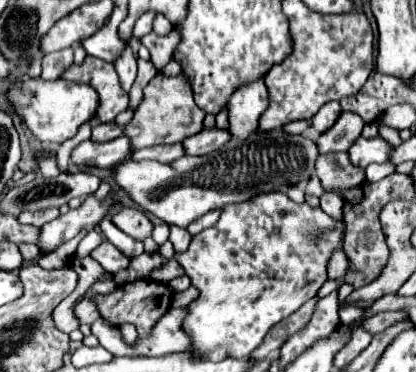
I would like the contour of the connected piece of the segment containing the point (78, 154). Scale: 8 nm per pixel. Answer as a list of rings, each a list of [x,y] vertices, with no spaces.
[[[120,136],[120,138],[104,142],[104,144],[86,140],[78,148],[74,148],[72,162],[78,166],[108,168],[108,166],[122,162],[130,154],[132,154],[132,144],[130,144],[128,136]]]

